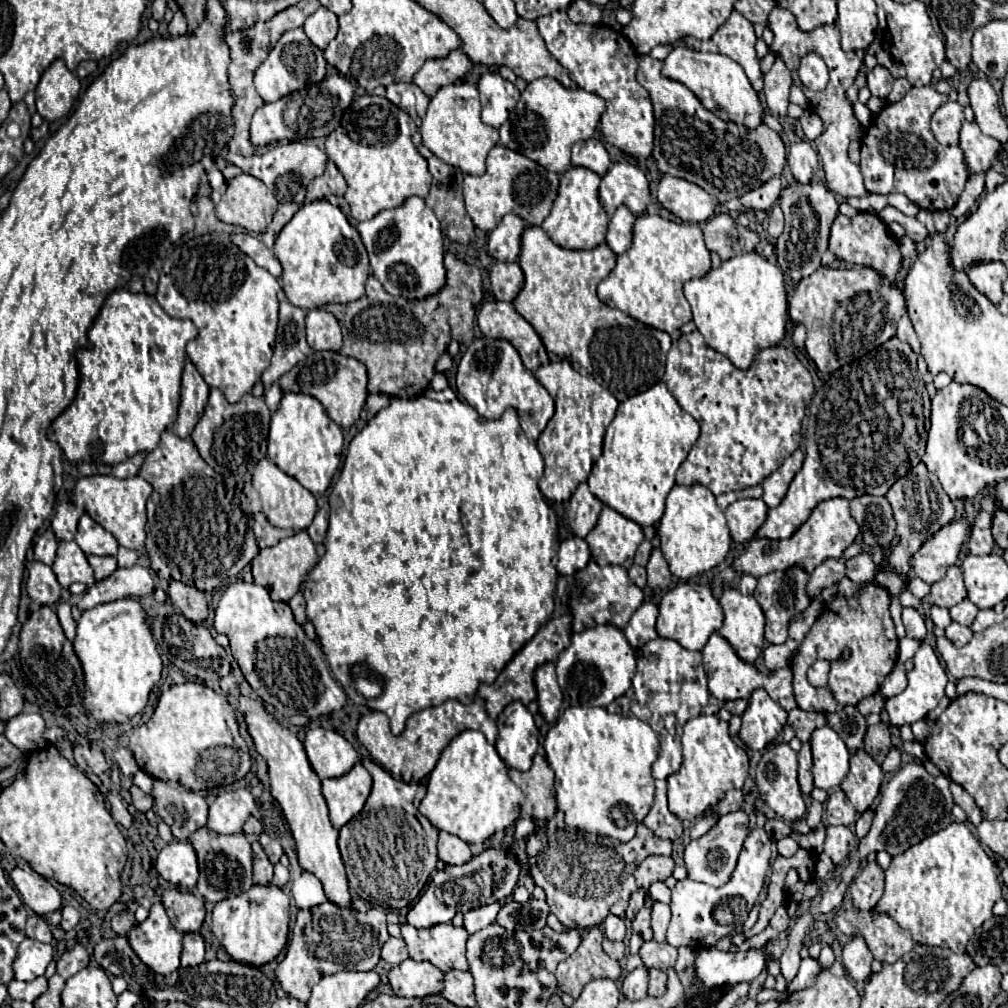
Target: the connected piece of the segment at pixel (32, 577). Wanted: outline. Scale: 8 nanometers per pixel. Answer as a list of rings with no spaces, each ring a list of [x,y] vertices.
[[[33,561],[29,565],[27,593],[39,605],[53,605],[61,599],[63,587],[59,585],[59,581],[57,581],[57,577],[49,565]]]

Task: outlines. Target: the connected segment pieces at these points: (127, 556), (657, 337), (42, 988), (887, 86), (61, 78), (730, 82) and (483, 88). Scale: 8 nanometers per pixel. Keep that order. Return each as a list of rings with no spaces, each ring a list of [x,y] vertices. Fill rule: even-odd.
[[[119,547],[117,563],[119,563],[119,567],[131,567],[131,565],[135,565],[135,563],[137,563],[137,551],[131,551],[131,549],[125,549],[125,547]]]
[[[527,227],[521,235],[519,253],[519,265],[525,273],[525,283],[513,305],[517,313],[533,325],[551,361],[569,361],[575,371],[579,371],[581,375],[593,375],[597,383],[601,383],[615,395],[617,401],[625,401],[627,397],[647,391],[649,387],[661,381],[665,373],[665,357],[671,347],[671,337],[665,331],[643,325],[633,317],[621,313],[619,309],[611,309],[597,299],[597,283],[609,275],[609,271],[615,267],[615,259],[615,253],[605,243],[589,251],[563,249],[555,245],[541,227]]]
[[[37,977],[29,983],[13,979],[9,985],[9,997],[11,999],[21,999],[27,1003],[33,1003],[37,997],[41,997],[47,991],[47,979],[45,977]]]
[[[877,65],[877,67],[871,69],[869,75],[867,75],[867,87],[869,87],[871,95],[881,97],[881,99],[887,99],[889,91],[891,91],[891,87],[893,87],[893,81],[895,81],[895,77],[893,77],[891,71],[889,71],[887,67],[883,67],[883,65]]]
[[[53,61],[41,75],[41,81],[35,89],[37,113],[47,121],[65,117],[71,111],[79,89],[79,79],[65,67],[65,61]]]
[[[677,45],[665,57],[661,75],[689,87],[699,97],[703,107],[713,111],[723,121],[733,121],[737,125],[745,125],[747,129],[755,129],[761,123],[763,107],[761,107],[757,91],[751,87],[751,83],[749,83],[745,71],[741,69],[741,65],[731,61],[725,55],[695,51],[687,45]]]
[[[485,73],[479,79],[479,95],[483,105],[483,123],[499,129],[519,101],[519,91],[499,73]]]

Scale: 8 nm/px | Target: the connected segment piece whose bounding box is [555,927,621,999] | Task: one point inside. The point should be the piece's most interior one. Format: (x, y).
(589, 962)

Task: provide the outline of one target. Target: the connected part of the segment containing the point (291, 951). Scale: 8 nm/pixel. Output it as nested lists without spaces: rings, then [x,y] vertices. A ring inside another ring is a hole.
[[[325,901],[309,911],[299,911],[285,959],[277,965],[275,977],[285,993],[307,1003],[313,985],[319,983],[323,975],[333,975],[337,971],[371,971],[379,963],[379,951],[387,939],[383,907],[375,905],[367,913],[359,913]]]

